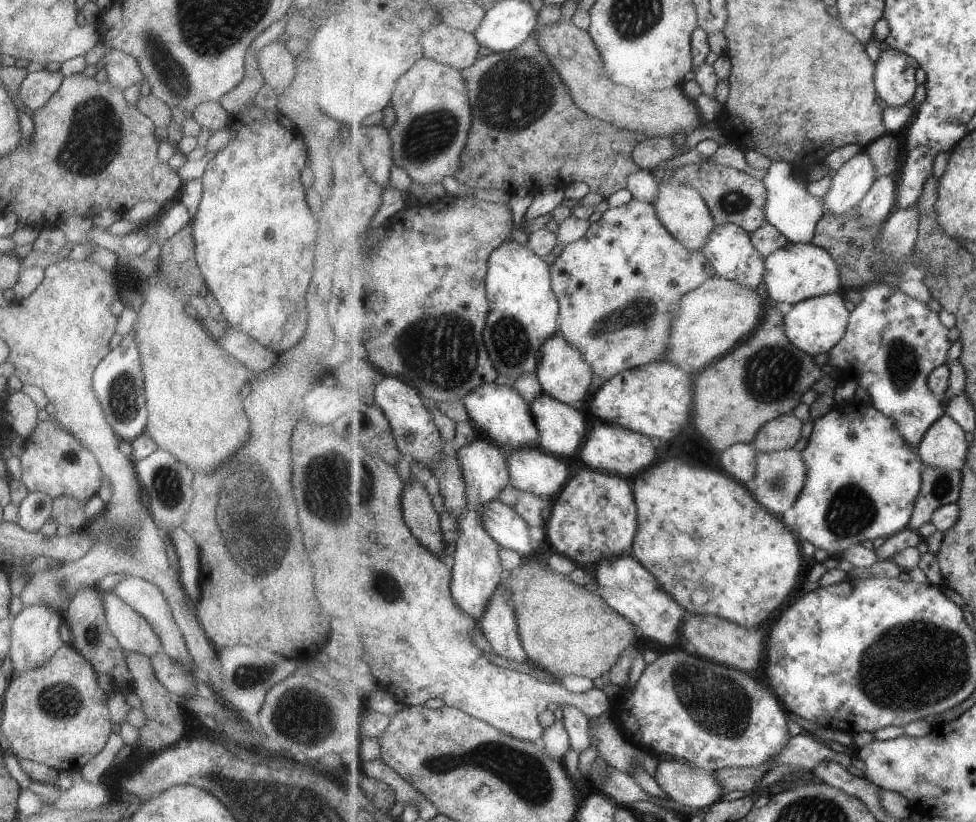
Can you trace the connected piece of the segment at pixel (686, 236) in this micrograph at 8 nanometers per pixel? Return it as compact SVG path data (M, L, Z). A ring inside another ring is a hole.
M661 182L658 186L659 192L657 192L652 205L655 206L661 222L689 250L703 252L705 244L709 242L709 236L713 234L713 228L717 226L717 222L713 218L711 210L709 210L709 205L705 204L701 193L691 186L675 184L675 182Z

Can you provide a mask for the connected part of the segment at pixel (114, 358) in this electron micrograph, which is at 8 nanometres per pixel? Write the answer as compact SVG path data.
M135 329L125 334L118 346L111 348L103 360L93 369L91 388L103 409L105 422L118 436L120 442L129 442L145 430L147 420L146 398L139 352L135 344Z

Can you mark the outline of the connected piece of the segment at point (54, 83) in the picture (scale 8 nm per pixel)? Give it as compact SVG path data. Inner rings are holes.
M44 68L27 73L18 87L17 97L26 106L27 111L33 112L45 104L63 79L61 72L48 72Z

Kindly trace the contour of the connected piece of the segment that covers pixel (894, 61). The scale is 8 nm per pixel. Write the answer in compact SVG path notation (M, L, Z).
M887 47L876 62L877 92L888 106L901 106L915 98L917 78L915 68L907 63L907 57L905 52Z

